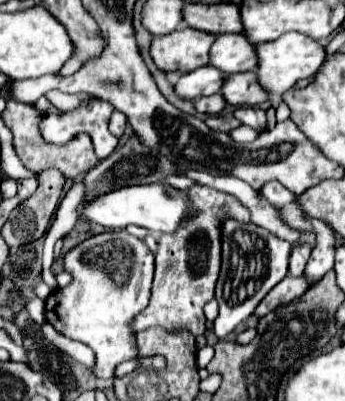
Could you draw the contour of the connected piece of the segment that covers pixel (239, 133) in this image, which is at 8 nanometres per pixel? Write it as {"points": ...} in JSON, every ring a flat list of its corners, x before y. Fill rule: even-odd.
{"points":[[238,126,238,128,234,128,232,132,230,132,230,136,236,140,236,142,240,142,240,144,244,144,244,142,252,142,254,138,258,138,258,130,254,130,254,128,250,128,250,126]]}

